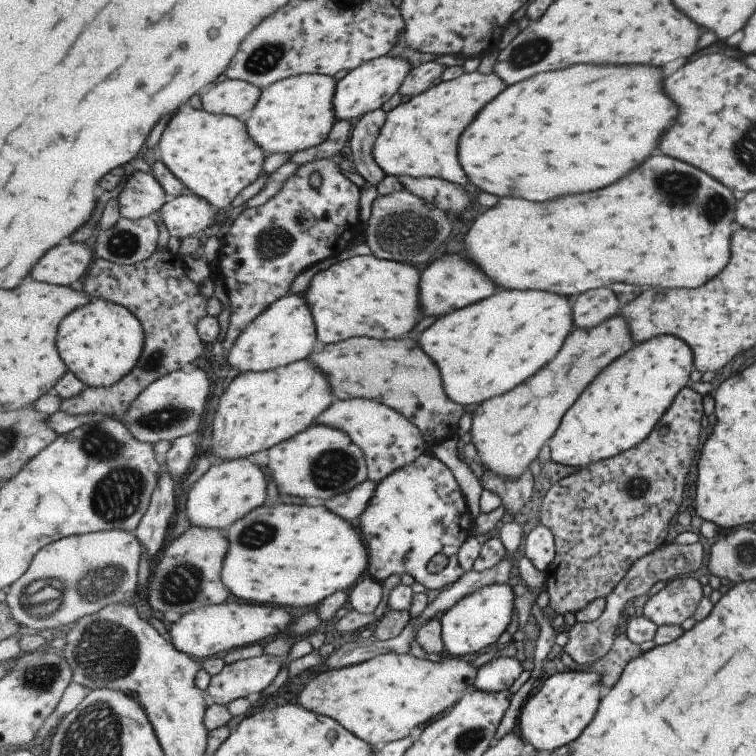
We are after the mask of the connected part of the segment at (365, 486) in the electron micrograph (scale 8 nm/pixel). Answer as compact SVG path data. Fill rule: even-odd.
M367 479L353 490L338 494L335 498L321 504L327 506L331 512L339 514L341 518L349 520L349 522L353 522L357 518L360 520L361 515L367 510L371 499L375 496L377 487L377 482Z

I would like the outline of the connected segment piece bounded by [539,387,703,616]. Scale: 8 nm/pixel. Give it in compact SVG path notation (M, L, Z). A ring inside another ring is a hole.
M685 387L683 391L677 395L672 407L669 408L664 419L660 420L656 428L651 432L651 435L639 444L635 448L629 449L628 452L621 452L621 454L609 458L607 460L601 460L591 466L578 469L577 472L566 476L563 480L556 482L545 494L541 505L539 506L539 521L541 524L547 526L553 536L555 536L555 542L557 542L557 554L553 564L546 572L547 582L546 591L549 592L550 604L549 607L555 612L555 614L567 614L568 612L581 612L583 608L587 608L589 604L593 604L597 598L607 598L613 591L616 590L617 585L625 578L629 570L633 568L633 564L637 560L641 560L643 556L655 552L657 548L661 548L667 540L667 534L669 534L669 526L671 526L671 520L673 516L679 512L681 508L681 502L683 502L683 492L685 492L685 482L687 482L687 474L691 472L693 468L693 460L695 460L695 454L697 454L697 448L701 444L699 440L699 430L701 430L701 416L703 416L703 396L695 392L689 387Z

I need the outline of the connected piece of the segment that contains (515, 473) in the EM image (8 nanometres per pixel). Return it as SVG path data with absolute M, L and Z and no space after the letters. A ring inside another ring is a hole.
M615 316L605 324L589 330L571 331L565 348L557 354L553 364L546 364L523 386L486 400L473 412L470 434L477 450L477 460L491 472L509 480L519 480L531 464L539 458L541 446L555 436L563 416L576 404L585 388L615 360L629 352L636 343L623 316Z

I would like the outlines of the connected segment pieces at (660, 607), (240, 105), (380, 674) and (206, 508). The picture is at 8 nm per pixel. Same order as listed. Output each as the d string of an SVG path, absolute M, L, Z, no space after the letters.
M681 576L669 581L665 588L654 594L644 606L644 615L658 624L683 624L691 618L703 596L703 585L693 576Z
M225 79L201 96L203 109L213 114L231 115L246 123L261 98L262 89L239 79Z
M379 654L371 660L355 664L339 670L328 670L319 673L304 687L298 698L298 704L307 710L313 710L323 716L331 716L349 732L361 737L372 746L383 748L385 744L409 736L413 728L429 722L431 718L449 712L464 696L463 692L474 686L479 668L472 666L472 658L443 658L438 662L431 662L425 658L416 658L411 654Z
M252 458L225 460L220 464L209 466L194 483L185 504L186 516L191 526L226 530L256 508L265 505L265 499L267 499L267 480Z

